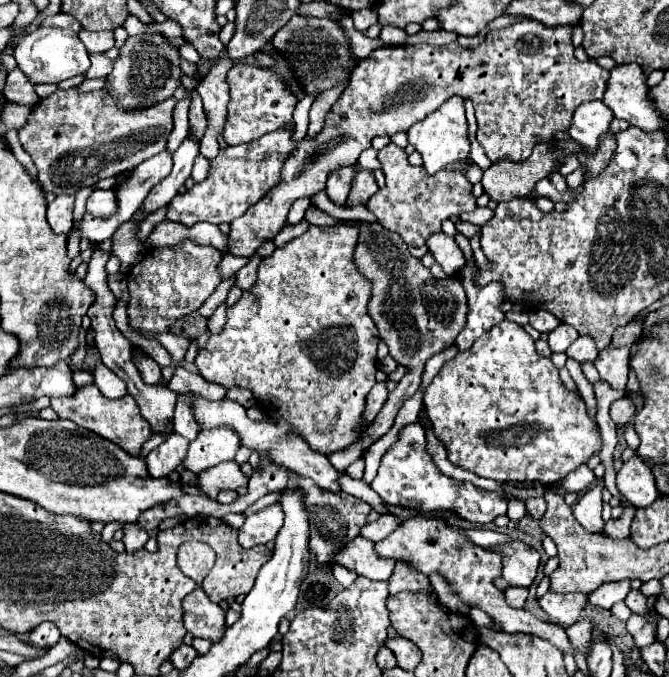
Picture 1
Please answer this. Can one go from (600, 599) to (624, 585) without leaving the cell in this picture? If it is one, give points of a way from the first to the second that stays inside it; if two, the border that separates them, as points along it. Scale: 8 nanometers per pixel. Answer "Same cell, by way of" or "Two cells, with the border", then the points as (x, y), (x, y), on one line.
Same cell, by way of (601, 600)

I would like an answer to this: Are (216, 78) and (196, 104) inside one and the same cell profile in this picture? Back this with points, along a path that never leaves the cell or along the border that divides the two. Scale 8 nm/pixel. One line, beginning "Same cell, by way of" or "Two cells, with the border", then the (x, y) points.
Two cells, with the border (195, 89), (198, 91), (198, 94), (202, 97), (203, 107), (205, 110), (207, 120), (206, 131), (204, 132), (203, 139), (200, 140)

